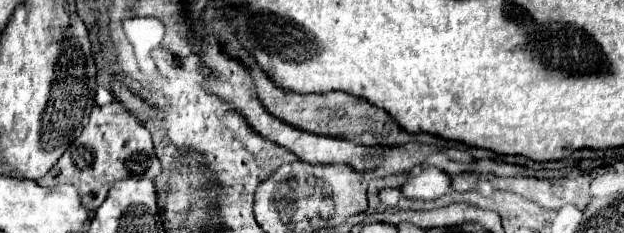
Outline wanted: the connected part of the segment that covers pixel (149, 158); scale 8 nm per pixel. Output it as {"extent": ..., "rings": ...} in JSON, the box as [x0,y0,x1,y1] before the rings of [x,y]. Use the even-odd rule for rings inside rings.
{"extent":[38,101,162,211],"rings":[[[114,101],[110,105],[92,109],[90,121],[80,137],[74,139],[74,145],[68,147],[68,151],[56,161],[56,165],[42,179],[38,179],[38,185],[52,187],[58,183],[70,183],[78,189],[82,205],[92,211],[102,205],[110,185],[114,185],[116,181],[142,177],[154,179],[160,175],[160,171],[162,165],[154,153],[150,133],[130,115],[128,109],[124,109],[122,103]]]}

